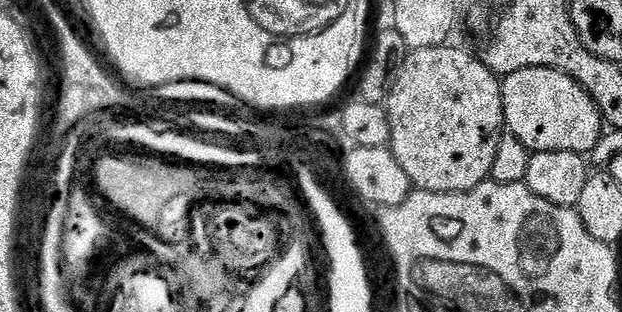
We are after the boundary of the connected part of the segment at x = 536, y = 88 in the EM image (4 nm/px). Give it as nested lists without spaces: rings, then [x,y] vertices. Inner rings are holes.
[[[522,68],[522,72],[505,74],[500,88],[504,105],[504,124],[507,133],[513,134],[529,152],[574,152],[591,155],[602,135],[602,119],[600,109],[594,104],[592,97],[566,72],[554,68]]]

